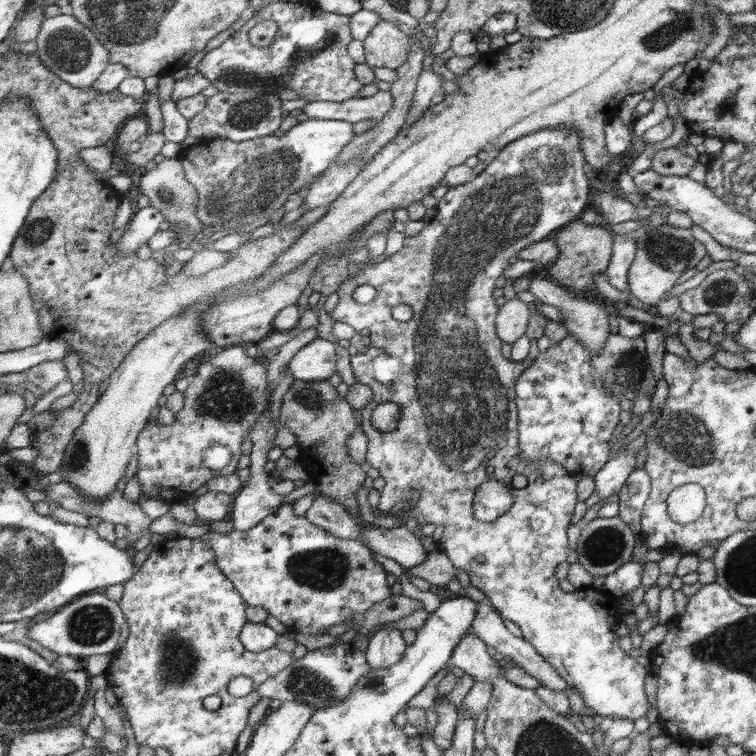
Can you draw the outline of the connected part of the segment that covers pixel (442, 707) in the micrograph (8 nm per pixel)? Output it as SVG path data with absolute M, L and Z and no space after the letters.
M438 692L435 698L434 706L438 715L438 723L432 730L432 738L440 749L446 751L453 745L460 714L458 707L451 704L445 696L446 694L439 694Z

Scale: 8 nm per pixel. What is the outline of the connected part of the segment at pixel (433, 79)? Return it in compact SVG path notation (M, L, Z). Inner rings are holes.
M422 70L417 81L412 107L407 115L407 124L412 125L426 113L426 110L432 105L431 100L434 94L442 92L443 79L432 70Z

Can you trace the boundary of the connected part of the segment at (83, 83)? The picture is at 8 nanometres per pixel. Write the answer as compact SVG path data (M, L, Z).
M74 15L45 18L34 42L38 45L36 56L40 63L72 87L86 89L94 86L110 65L110 52L99 42L94 31L84 26Z

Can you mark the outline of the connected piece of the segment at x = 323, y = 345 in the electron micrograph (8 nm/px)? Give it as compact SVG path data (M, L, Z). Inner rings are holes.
M318 337L304 345L287 365L294 379L328 381L336 372L336 345Z

